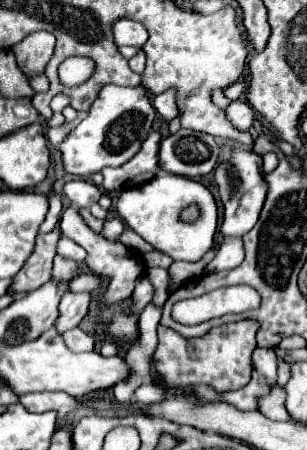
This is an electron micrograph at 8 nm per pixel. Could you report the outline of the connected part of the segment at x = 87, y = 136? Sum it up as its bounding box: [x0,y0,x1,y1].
[59,85,155,175]

